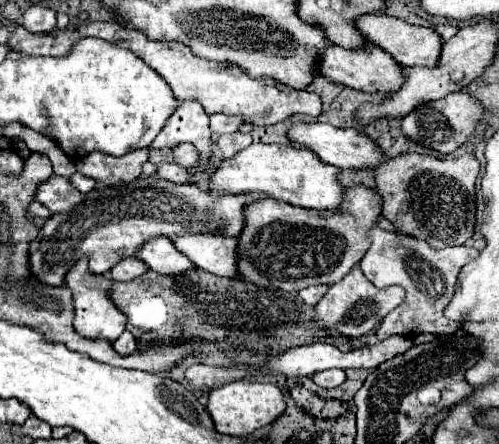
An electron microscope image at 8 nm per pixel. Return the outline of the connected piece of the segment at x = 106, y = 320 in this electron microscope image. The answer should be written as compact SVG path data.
M86 260L76 262L68 270L66 284L70 286L72 296L74 296L74 308L76 308L74 328L78 330L80 336L84 336L84 338L106 338L106 340L114 342L126 330L126 316L116 308L116 304L110 298L112 282L104 276L90 274L90 268L86 266Z

